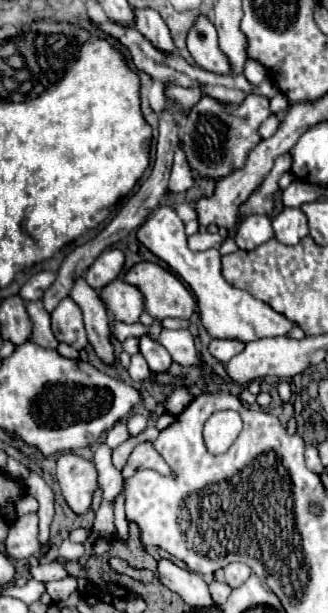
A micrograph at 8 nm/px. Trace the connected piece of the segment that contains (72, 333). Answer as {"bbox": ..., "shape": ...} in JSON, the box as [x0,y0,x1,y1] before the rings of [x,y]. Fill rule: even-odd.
{"bbox":[51,298,87,350],"shape":[[[71,298],[61,300],[59,306],[51,312],[51,328],[59,342],[65,342],[77,350],[83,350],[87,346],[83,314]]]}

